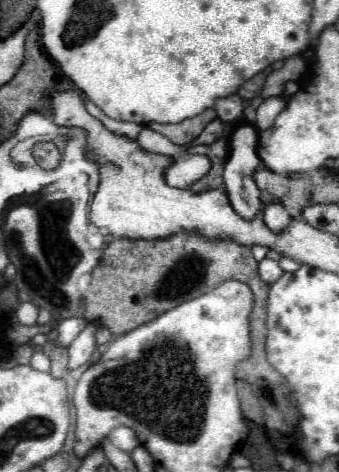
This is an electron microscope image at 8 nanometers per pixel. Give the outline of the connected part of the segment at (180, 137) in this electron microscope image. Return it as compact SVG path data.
M206 109L206 111L202 111L198 117L180 121L180 123L176 123L176 125L150 123L150 129L162 133L162 135L168 137L170 141L174 141L176 145L190 145L214 117L216 117L214 109Z

